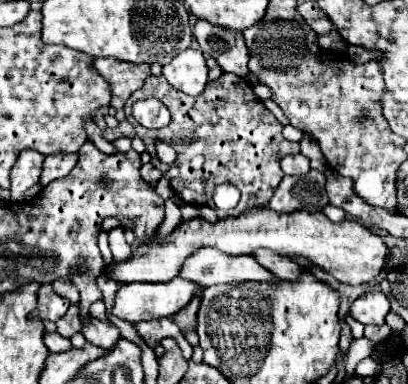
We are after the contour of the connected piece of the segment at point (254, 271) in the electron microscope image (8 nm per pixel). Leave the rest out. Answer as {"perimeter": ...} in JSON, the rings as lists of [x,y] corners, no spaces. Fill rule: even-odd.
{"perimeter":[[[200,248],[182,266],[182,278],[200,286],[238,284],[246,280],[274,282],[274,274],[256,262],[254,256],[230,256],[220,250]]]}

